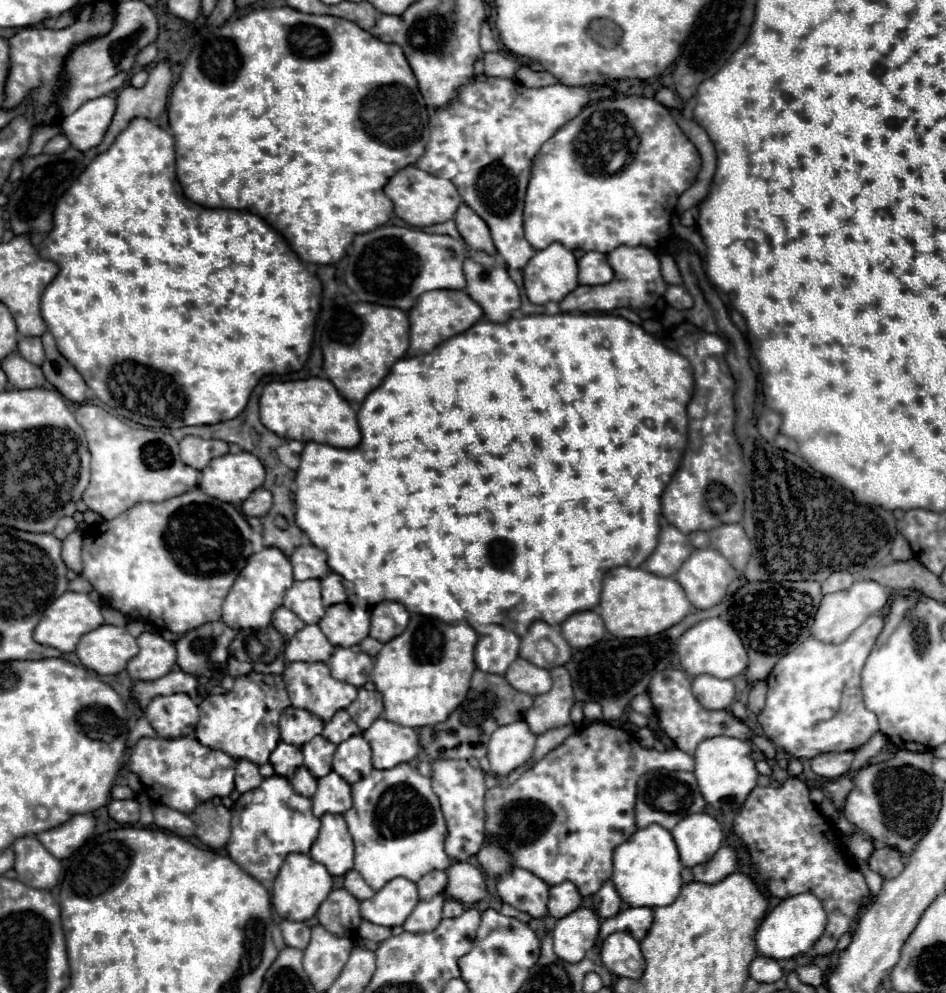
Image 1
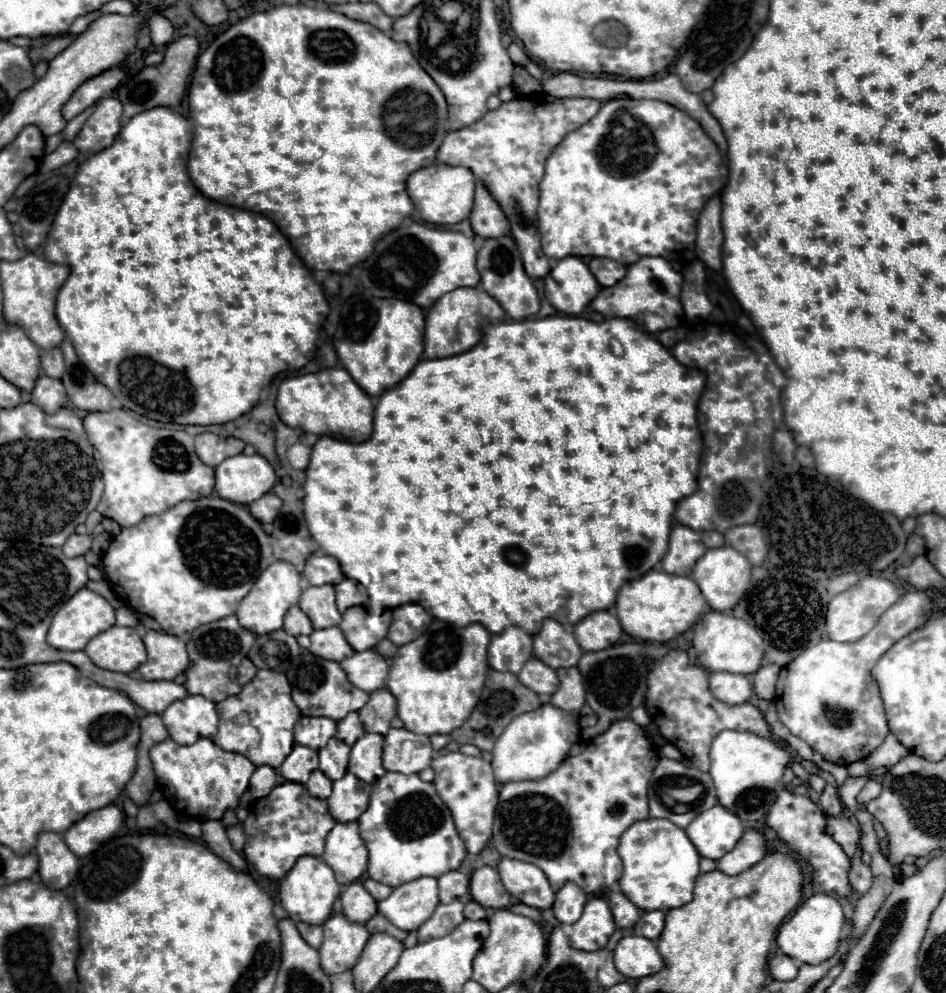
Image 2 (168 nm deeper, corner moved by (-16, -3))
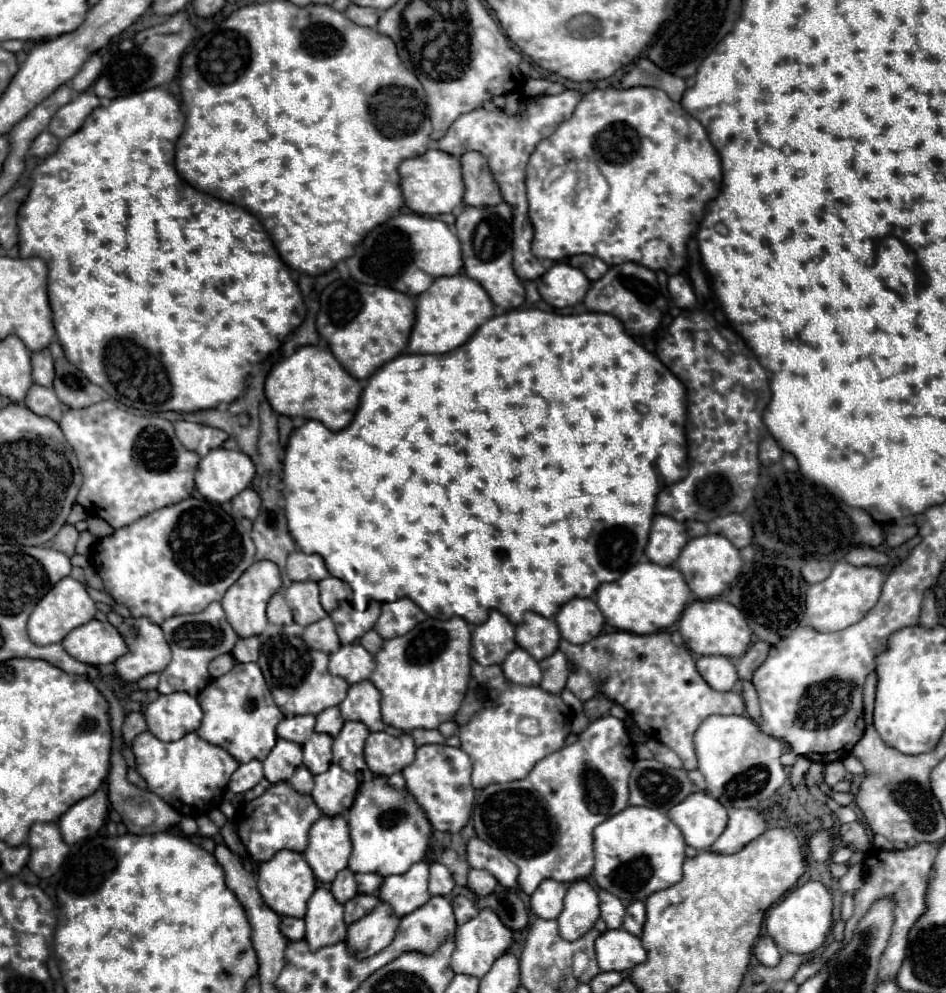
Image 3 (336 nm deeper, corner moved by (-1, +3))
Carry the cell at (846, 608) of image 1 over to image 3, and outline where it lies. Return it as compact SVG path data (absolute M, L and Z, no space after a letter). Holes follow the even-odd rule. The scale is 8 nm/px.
M837 563L825 581L809 587L809 593L805 597L805 613L809 617L809 625L821 633L835 633L847 629L849 625L855 625L877 603L883 583L885 575L877 567L855 567L849 563Z

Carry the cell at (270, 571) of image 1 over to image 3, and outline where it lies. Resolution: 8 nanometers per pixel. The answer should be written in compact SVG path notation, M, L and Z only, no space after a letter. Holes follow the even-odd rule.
M257 561L253 563L237 581L233 587L227 589L221 605L225 609L225 617L229 621L229 625L233 625L233 629L237 629L239 637L253 637L253 635L261 635L267 627L267 617L265 617L265 609L269 599L281 589L281 575L279 575L279 567L273 561Z

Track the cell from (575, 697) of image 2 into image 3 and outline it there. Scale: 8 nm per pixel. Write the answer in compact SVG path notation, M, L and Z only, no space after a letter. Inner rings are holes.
M557 651L557 653L553 653L553 657L547 657L539 665L545 667L541 689L545 689L547 693L553 693L553 695L559 695L565 689L565 683L569 677L567 657L561 651Z

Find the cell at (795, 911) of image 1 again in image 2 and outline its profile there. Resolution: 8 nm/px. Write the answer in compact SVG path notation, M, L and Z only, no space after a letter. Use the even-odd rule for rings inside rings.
M816 893L808 901L804 901L786 923L782 923L782 927L778 929L776 941L778 941L778 947L788 957L800 963L816 965L816 963L830 959L836 953L838 943L840 943L842 925L844 925L844 913L842 913L838 899L828 893Z

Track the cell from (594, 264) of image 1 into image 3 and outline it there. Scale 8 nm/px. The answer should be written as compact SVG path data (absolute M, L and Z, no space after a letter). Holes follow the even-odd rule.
M573 255L569 259L569 265L581 269L591 281L601 279L607 273L607 269L609 269L605 261L601 261L599 257L593 257L593 255Z

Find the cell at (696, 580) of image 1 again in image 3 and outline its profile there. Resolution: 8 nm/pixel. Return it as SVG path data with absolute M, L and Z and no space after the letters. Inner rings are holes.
M711 533L691 539L675 563L675 567L683 573L689 589L695 593L697 599L715 599L723 595L723 591L737 579L741 565L743 565L741 555L733 547L733 543L721 535L711 535Z

